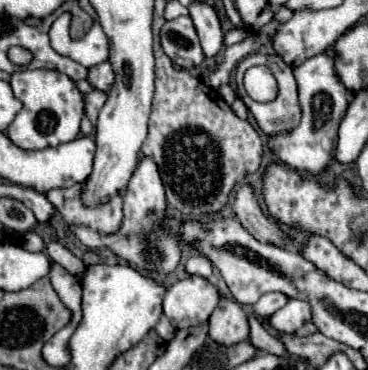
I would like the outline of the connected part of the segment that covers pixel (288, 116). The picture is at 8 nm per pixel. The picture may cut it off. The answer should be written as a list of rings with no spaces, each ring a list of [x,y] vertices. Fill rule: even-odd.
[[[252,54],[252,56],[246,56],[244,60],[238,62],[236,66],[236,84],[238,84],[238,98],[242,98],[242,102],[246,104],[246,108],[252,112],[252,116],[256,118],[258,126],[262,128],[262,132],[266,134],[276,134],[280,130],[292,130],[298,122],[300,122],[300,106],[298,106],[298,92],[296,92],[296,80],[294,80],[294,74],[292,74],[292,68],[278,56],[278,54]],[[256,64],[262,64],[262,66],[268,66],[272,70],[272,74],[276,76],[278,80],[278,94],[272,102],[256,102],[252,100],[244,86],[242,86],[242,76],[244,72],[250,68],[250,66],[256,66]]]

